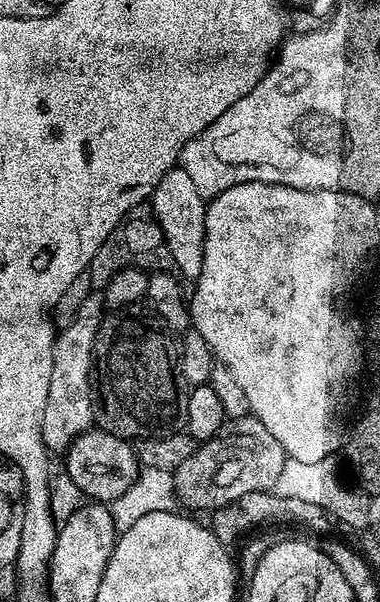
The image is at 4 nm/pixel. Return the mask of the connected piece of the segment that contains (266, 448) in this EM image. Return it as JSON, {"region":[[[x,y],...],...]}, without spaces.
{"region":[[[254,415],[227,419],[214,437],[200,442],[192,455],[175,467],[174,495],[180,504],[183,502],[188,507],[188,512],[210,513],[237,501],[237,497],[245,497],[245,493],[272,490],[287,459],[281,441]]]}

